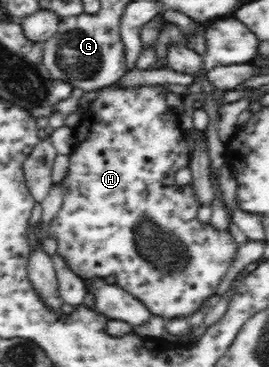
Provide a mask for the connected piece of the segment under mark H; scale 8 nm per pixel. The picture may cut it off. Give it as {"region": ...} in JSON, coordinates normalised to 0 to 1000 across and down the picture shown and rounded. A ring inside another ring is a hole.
{"region":[[[428,226],[364,248],[361,267],[316,289],[297,332],[275,346],[286,392],[257,420],[253,469],[223,499],[238,515],[242,537],[230,561],[212,572],[208,589],[167,621],[171,643],[197,649],[212,659],[212,689],[238,703],[245,719],[309,766],[335,768],[342,757],[428,752],[431,777],[480,796],[509,817],[528,820],[565,858],[584,858],[610,869],[662,861],[691,864],[691,856],[710,861],[740,845],[766,812],[807,798],[807,785],[825,768],[833,747],[848,741],[848,730],[855,730],[888,670],[870,657],[862,632],[848,629],[848,621],[788,619],[784,597],[743,599],[725,490],[699,490],[699,501],[669,501],[669,490],[654,490],[654,469],[669,469],[669,458],[699,458],[710,439],[710,411],[699,406],[699,392],[691,392],[684,379],[703,338],[680,330],[680,311],[669,302],[654,302],[654,294],[625,292],[617,281],[621,256],[625,245],[595,229],[446,240]]]}

